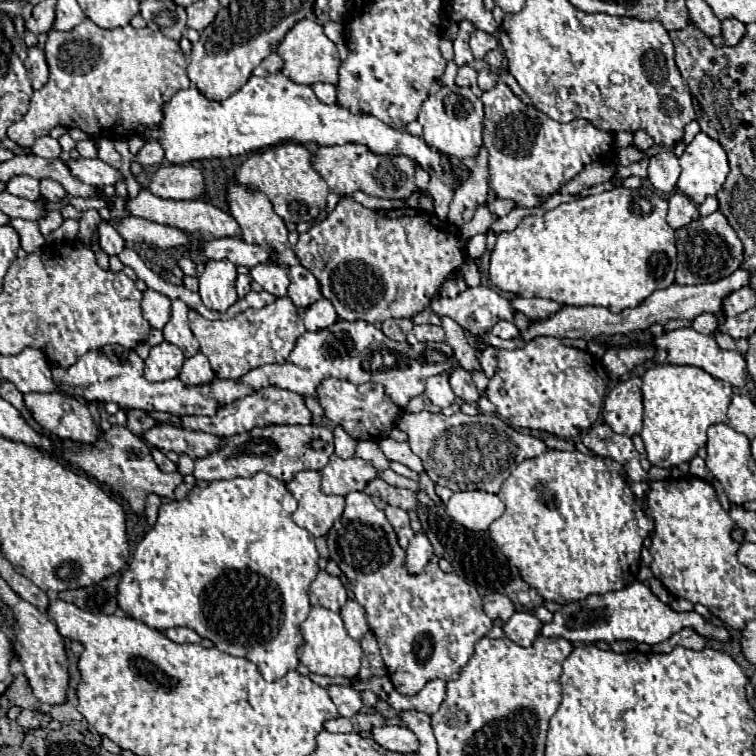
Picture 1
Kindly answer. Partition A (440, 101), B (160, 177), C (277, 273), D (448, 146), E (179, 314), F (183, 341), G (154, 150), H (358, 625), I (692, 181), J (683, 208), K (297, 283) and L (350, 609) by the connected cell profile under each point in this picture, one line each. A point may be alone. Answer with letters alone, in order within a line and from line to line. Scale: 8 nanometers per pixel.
A D
B
C
E F
G
H L
I
J
K

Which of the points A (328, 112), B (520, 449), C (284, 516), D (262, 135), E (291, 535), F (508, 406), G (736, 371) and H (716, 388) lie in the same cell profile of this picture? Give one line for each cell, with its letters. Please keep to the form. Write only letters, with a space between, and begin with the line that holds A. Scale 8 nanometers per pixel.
A D
B
C E
F
G
H

